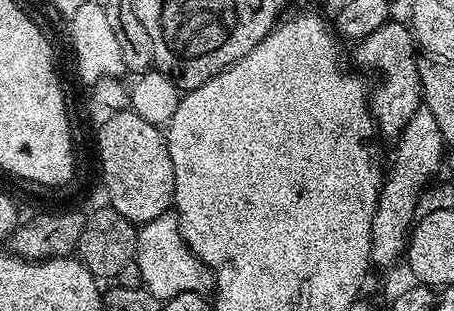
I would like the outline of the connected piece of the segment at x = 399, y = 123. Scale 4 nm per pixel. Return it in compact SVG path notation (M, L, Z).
M387 21L380 25L375 32L368 33L357 44L354 51L354 59L362 67L370 71L378 71L382 80L372 91L370 111L375 120L379 132L386 135L397 136L407 125L409 118L423 106L422 102L422 78L418 72L419 56L416 52L414 33L405 22L394 23Z

